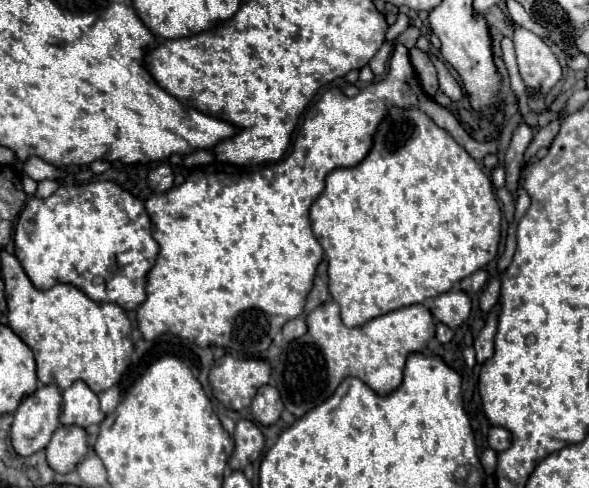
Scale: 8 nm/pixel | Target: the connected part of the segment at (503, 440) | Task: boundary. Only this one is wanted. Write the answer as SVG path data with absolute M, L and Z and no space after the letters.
M501 426L491 428L487 440L489 440L489 448L493 448L495 452L503 452L503 450L507 450L511 446L511 434Z

